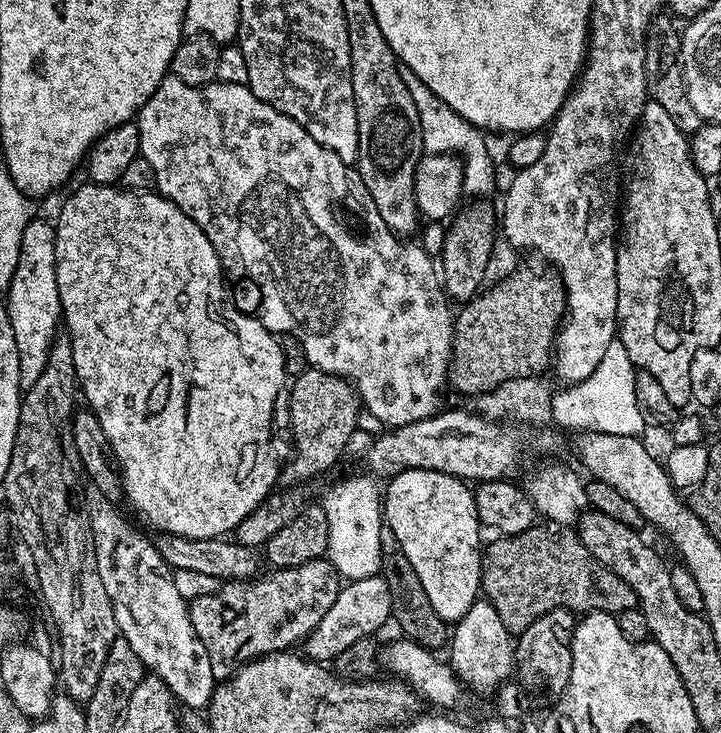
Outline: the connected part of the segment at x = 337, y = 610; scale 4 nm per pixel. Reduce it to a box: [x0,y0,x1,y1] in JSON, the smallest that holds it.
[306,574,392,664]

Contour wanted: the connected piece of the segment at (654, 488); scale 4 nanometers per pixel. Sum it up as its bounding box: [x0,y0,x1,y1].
[582,433,690,538]

